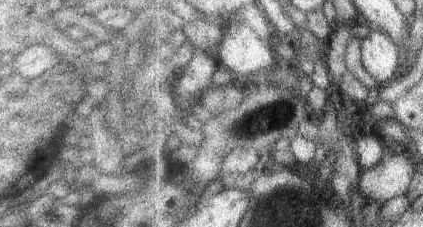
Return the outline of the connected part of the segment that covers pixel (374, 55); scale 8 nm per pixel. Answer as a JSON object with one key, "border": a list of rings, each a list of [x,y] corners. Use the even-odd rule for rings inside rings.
{"border":[[[371,27],[367,37],[362,40],[362,61],[367,72],[379,82],[379,87],[383,87],[395,78],[394,74],[403,62],[402,47],[386,32]]]}

